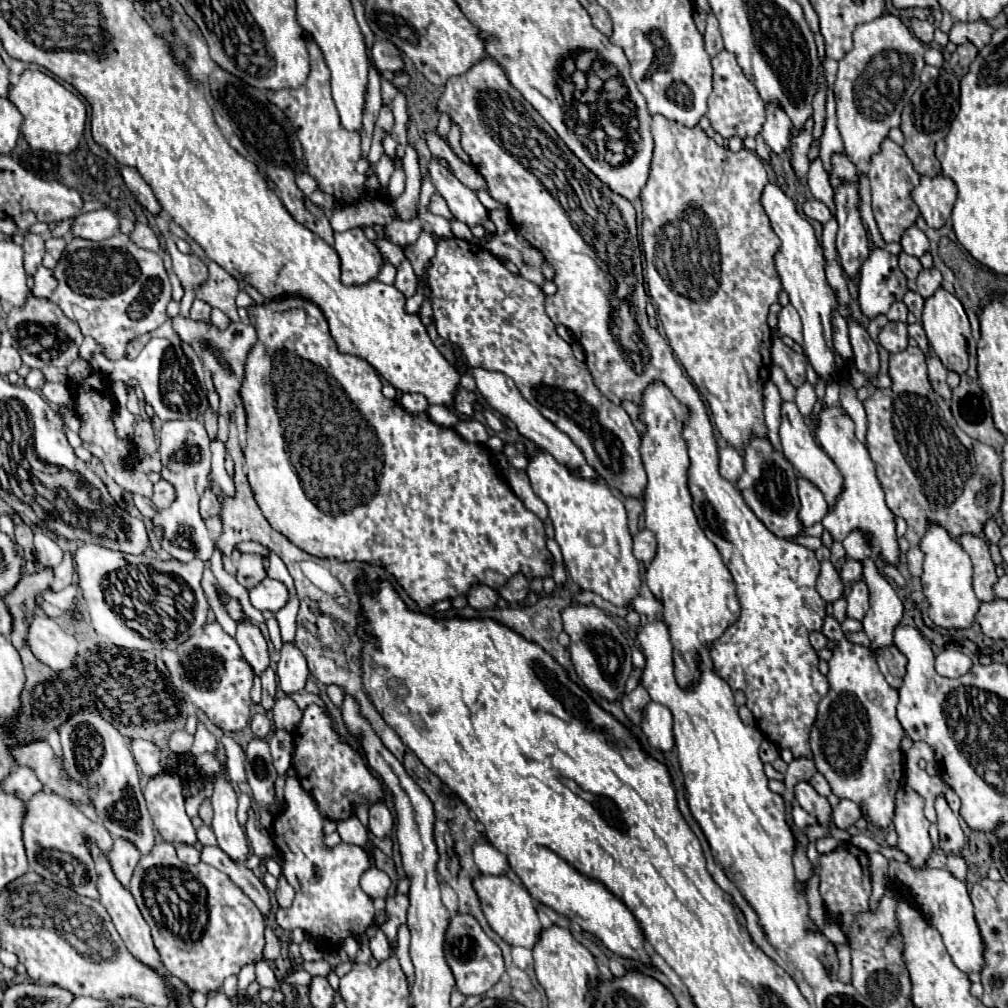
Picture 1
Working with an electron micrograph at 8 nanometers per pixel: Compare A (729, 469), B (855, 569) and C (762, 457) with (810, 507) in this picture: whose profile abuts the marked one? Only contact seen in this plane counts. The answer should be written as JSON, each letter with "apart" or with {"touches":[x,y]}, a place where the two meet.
{"A":"apart","B":"apart","C":{"touches":[799,504]}}

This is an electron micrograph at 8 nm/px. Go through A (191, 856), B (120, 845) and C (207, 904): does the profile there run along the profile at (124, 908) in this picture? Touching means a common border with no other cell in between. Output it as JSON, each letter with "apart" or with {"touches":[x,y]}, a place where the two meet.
{"A":"apart","B":{"touches":[115,876]},"C":{"touches":[150,929]}}

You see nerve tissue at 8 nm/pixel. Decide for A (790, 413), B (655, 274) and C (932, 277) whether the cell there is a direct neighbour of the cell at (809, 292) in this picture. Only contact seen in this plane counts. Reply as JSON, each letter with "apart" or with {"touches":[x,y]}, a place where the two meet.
{"A":"apart","B":{"touches":[774,234]},"C":"apart"}

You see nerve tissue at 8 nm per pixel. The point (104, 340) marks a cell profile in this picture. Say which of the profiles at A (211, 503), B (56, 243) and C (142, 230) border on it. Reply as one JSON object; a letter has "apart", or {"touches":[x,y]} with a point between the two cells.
{"A":"apart","B":{"touches":[60,255]},"C":{"touches":[141,246]}}

